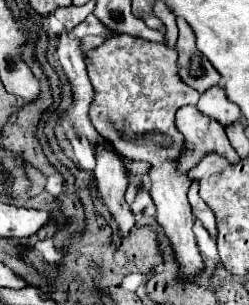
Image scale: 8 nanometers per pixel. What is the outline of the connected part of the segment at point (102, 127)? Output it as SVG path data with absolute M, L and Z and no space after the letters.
M115 36L107 38L107 42L91 52L85 52L85 64L89 70L89 78L95 88L95 98L89 110L89 118L95 126L95 130L107 138L119 154L123 154L129 160L137 162L147 162L149 164L149 192L151 198L157 206L157 222L161 226L161 232L171 240L177 262L181 264L181 280L191 280L195 274L203 270L203 260L199 256L199 248L195 244L195 234L193 234L193 224L195 216L189 208L187 202L187 190L191 186L189 172L179 172L179 158L181 150L185 148L185 138L177 132L175 126L175 112L191 102L199 100L199 92L195 88L189 88L177 70L177 50L167 48L165 44L159 42L149 42L137 36Z

